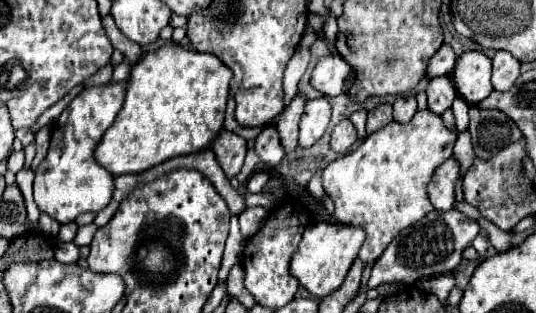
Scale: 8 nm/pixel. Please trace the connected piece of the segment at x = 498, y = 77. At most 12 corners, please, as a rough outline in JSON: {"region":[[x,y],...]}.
{"region":[[496,51],[492,87],[508,91],[520,75],[520,61]]}

